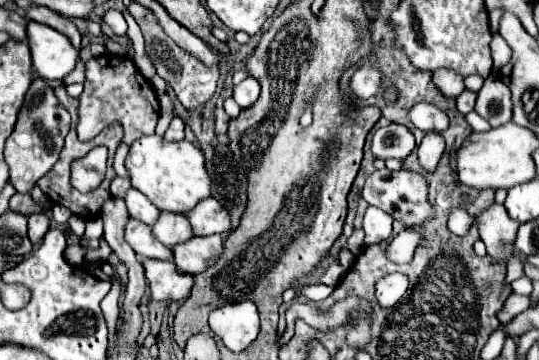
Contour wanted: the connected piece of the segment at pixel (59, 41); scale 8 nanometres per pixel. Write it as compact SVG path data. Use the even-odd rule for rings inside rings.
M35 21L27 25L27 35L33 57L33 69L39 77L63 79L75 69L79 51L71 45L69 37L55 31L53 27Z

